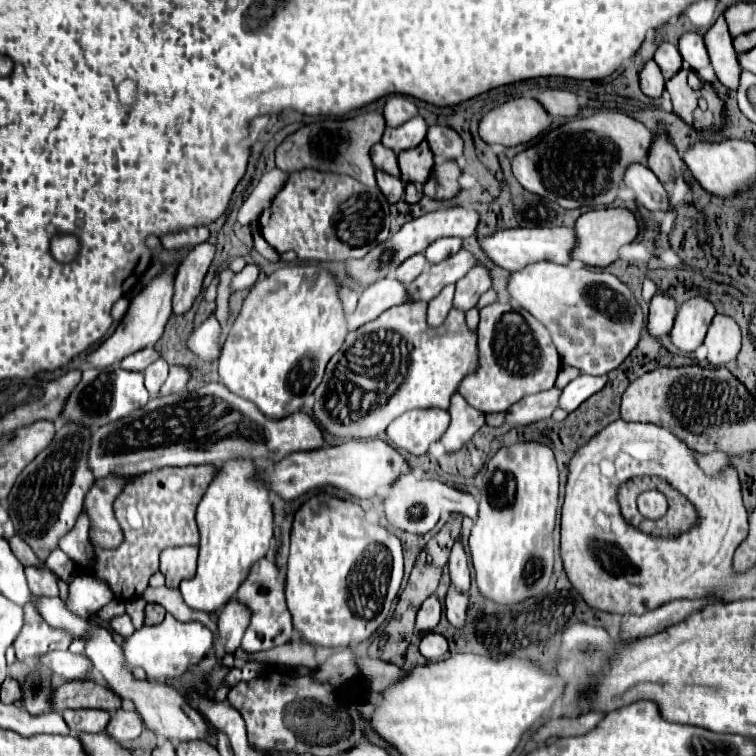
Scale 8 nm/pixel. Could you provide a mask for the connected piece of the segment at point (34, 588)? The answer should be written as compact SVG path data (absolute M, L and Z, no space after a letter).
M26 570L32 596L58 596L56 576L50 570Z

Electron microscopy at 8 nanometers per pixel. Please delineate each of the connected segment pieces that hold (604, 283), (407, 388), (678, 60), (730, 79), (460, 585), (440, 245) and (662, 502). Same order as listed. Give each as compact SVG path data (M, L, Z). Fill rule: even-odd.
M534 262L516 270L506 286L510 298L542 322L554 340L564 366L574 366L582 374L604 376L618 368L638 344L644 328L642 308L614 274L594 272L584 266Z
M426 302L420 304L400 304L396 308L390 308L382 316L378 316L374 322L368 322L360 326L358 330L352 330L342 348L330 358L324 378L314 390L314 408L312 418L318 422L318 426L340 438L354 438L354 440L370 440L384 434L388 424L402 416L408 410L420 410L420 408L442 408L446 410L450 404L450 396L458 390L460 380L476 370L476 334L468 330L464 312L456 312L454 308L448 314L448 320L440 328L428 328L426 324ZM384 382L402 382L394 394L378 392L378 386L384 386ZM368 390L374 392L374 398L368 396ZM382 396L384 402L376 402Z
M662 42L656 48L654 62L660 66L660 70L664 74L664 80L670 80L682 68L682 56L680 56L678 48L674 44L670 44L670 42Z
M724 16L716 20L716 24L704 34L704 44L710 56L710 62L714 66L714 72L718 80L730 88L736 90L738 78L740 78L740 64L736 60L736 50L732 46L732 36L728 32L728 24Z
M456 542L454 548L452 548L448 568L450 568L450 582L452 582L452 586L456 590L460 590L462 594L468 594L468 590L470 590L468 556L466 556L466 552L464 552L464 548L462 548L460 542Z
M438 238L436 242L432 242L426 250L424 256L430 264L438 264L444 258L456 254L462 248L462 240L460 238Z
M657 490L643 492L637 499L637 506L643 516L648 516L652 520L664 516L668 509L665 496Z

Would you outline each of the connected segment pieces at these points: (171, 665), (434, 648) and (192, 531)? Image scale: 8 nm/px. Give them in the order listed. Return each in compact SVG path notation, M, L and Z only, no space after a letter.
M166 614L162 624L142 626L122 644L124 660L130 670L142 668L150 680L176 678L186 672L188 664L196 664L210 650L214 634L200 622L178 622L172 614Z
M428 632L422 640L420 640L420 654L428 660L428 662L434 662L434 660L440 660L448 654L448 642L442 634L436 634L436 632Z
M200 464L200 466L184 466L184 468L166 466L166 468L158 468L158 470L144 472L140 476L130 478L128 484L124 486L124 490L114 500L114 516L116 516L122 532L124 532L124 542L114 550L92 546L94 548L94 562L86 572L92 574L94 578L106 582L118 600L128 602L128 600L140 598L144 594L144 590L148 588L150 576L154 572L158 572L158 554L164 548L188 546L188 544L198 546L196 506L202 500L204 492L208 490L208 486L212 484L212 480L218 472L220 472L218 464Z

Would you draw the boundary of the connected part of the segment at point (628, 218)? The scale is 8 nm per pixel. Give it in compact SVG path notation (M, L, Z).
M604 208L604 210L590 210L582 214L574 224L576 244L572 250L572 260L580 260L588 266L608 266L618 258L618 250L624 244L630 244L638 234L638 224L632 212L622 208Z

